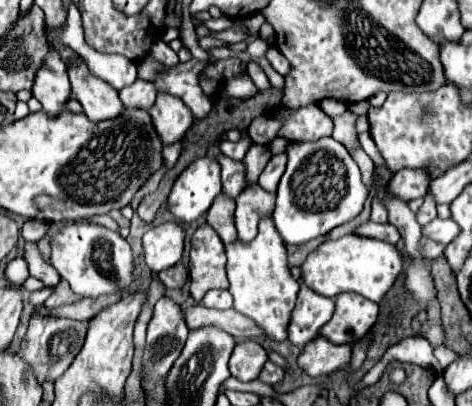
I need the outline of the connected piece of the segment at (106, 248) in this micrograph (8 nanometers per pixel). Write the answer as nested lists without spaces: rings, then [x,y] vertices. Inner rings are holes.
[[[93,222],[65,224],[57,234],[53,234],[49,262],[59,276],[69,282],[73,292],[83,298],[97,298],[101,294],[115,294],[119,290],[127,292],[133,280],[133,252],[129,242],[121,238],[119,232]]]

